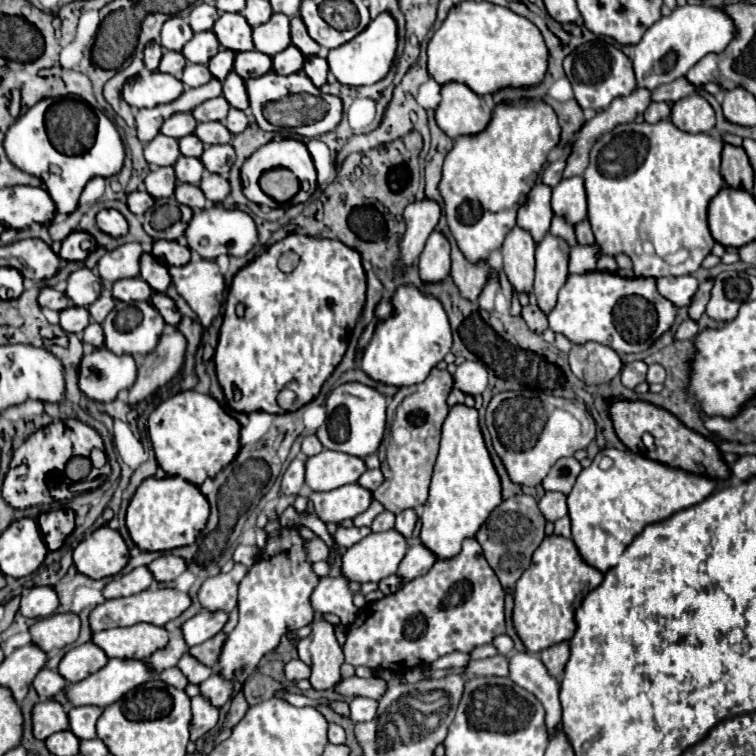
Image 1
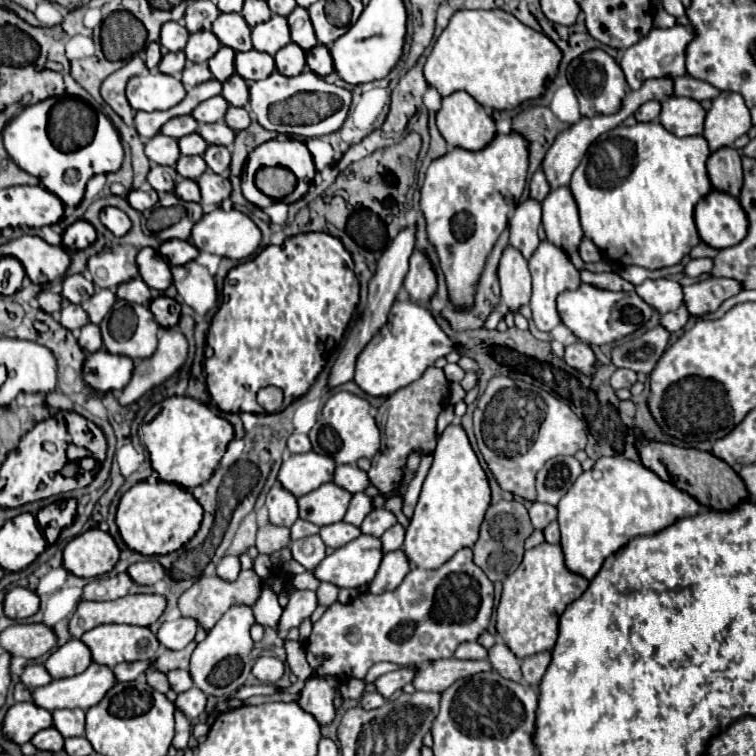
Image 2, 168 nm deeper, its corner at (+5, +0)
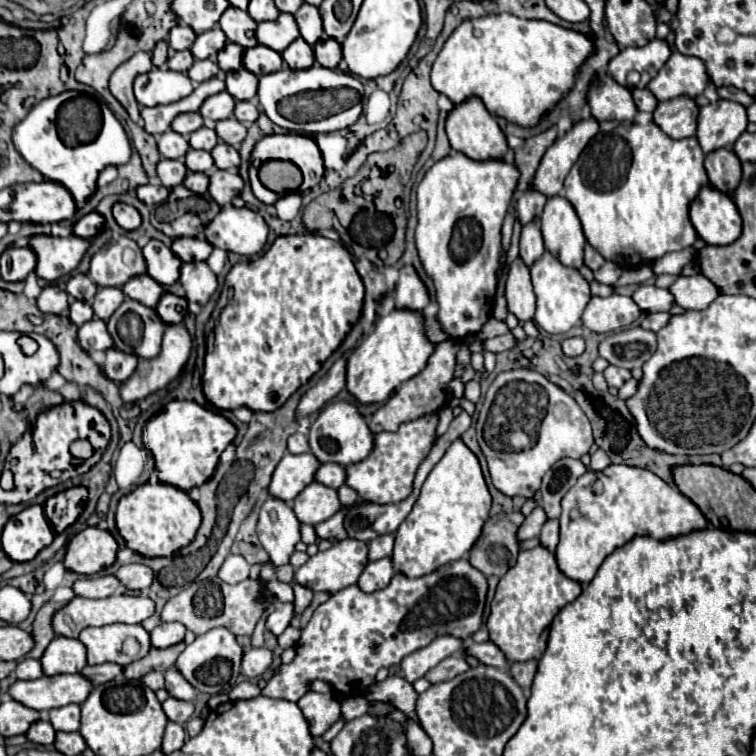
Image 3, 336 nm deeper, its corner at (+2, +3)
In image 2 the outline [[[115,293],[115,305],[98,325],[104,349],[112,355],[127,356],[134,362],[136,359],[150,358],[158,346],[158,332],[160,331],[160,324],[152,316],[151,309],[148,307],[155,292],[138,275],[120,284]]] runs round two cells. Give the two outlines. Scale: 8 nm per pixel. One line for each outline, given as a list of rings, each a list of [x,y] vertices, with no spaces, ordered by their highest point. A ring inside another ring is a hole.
[[[138,275],[127,282],[120,284],[115,291],[116,299],[126,300],[127,302],[143,304],[148,306],[151,299],[155,296],[152,288],[149,288]]]
[[[116,299],[112,310],[98,325],[103,347],[112,355],[127,356],[128,359],[147,359],[154,355],[158,346],[158,332],[160,324],[152,316],[151,309],[143,304],[131,303],[126,300]]]

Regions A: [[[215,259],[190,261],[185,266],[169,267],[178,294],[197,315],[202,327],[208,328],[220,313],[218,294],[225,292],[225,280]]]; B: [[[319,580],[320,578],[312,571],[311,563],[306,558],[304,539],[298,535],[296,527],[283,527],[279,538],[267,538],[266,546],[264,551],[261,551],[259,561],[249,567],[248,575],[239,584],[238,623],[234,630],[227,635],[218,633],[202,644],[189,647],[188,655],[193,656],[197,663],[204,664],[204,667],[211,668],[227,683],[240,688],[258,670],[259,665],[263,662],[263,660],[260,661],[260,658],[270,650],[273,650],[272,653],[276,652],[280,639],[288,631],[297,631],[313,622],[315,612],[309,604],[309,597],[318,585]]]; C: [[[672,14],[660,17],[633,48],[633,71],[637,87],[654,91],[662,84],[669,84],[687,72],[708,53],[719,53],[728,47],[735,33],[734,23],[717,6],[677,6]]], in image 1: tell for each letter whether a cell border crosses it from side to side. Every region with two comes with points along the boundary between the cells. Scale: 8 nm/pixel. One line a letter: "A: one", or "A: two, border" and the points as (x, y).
A: one
B: two, border (226, 635), (221, 644), (219, 655), (216, 658), (216, 671)
C: one

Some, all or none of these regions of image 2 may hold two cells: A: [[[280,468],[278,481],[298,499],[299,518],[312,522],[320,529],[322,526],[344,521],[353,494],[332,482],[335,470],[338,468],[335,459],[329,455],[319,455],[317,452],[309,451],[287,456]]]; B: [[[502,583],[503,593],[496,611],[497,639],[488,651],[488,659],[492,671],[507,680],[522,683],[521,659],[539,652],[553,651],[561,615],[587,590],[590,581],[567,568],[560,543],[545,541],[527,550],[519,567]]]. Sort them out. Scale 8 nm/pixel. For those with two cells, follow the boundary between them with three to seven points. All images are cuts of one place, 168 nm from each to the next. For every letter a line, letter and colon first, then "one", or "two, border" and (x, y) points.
A: two, border (331, 481), (322, 483), (298, 499)
B: two, border (497, 638), (501, 638), (520, 659)

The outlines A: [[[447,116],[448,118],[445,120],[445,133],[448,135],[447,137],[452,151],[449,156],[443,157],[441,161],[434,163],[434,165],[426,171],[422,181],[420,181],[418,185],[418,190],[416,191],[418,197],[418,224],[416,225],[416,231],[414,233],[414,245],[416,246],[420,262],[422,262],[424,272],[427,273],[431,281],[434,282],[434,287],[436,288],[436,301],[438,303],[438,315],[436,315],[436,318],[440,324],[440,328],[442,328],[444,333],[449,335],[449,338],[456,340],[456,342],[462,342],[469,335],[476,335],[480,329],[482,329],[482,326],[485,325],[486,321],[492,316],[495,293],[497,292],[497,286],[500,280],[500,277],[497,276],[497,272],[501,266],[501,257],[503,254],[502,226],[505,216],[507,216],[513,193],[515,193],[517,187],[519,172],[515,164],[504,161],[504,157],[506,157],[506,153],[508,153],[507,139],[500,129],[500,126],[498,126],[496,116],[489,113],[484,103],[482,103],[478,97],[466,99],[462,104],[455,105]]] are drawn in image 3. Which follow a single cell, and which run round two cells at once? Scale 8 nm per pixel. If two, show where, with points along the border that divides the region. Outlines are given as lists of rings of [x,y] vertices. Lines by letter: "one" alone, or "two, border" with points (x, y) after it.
A: two, border (452, 150), (458, 150), (474, 160), (503, 160)

